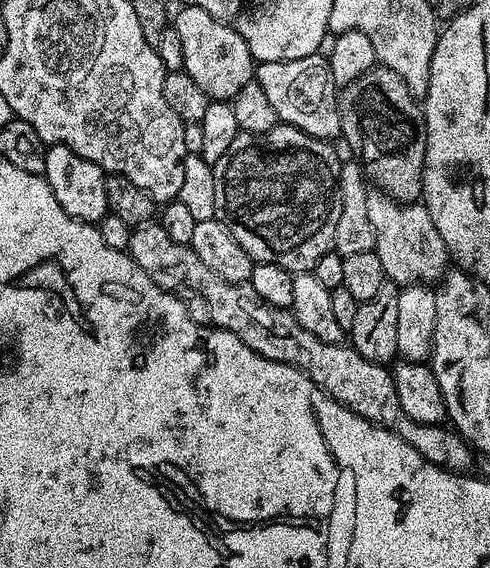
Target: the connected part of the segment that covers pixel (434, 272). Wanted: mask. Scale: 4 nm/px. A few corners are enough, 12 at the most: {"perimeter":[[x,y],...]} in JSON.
{"perimeter":[[368,191],[374,252],[398,286],[441,281],[429,210]]}

